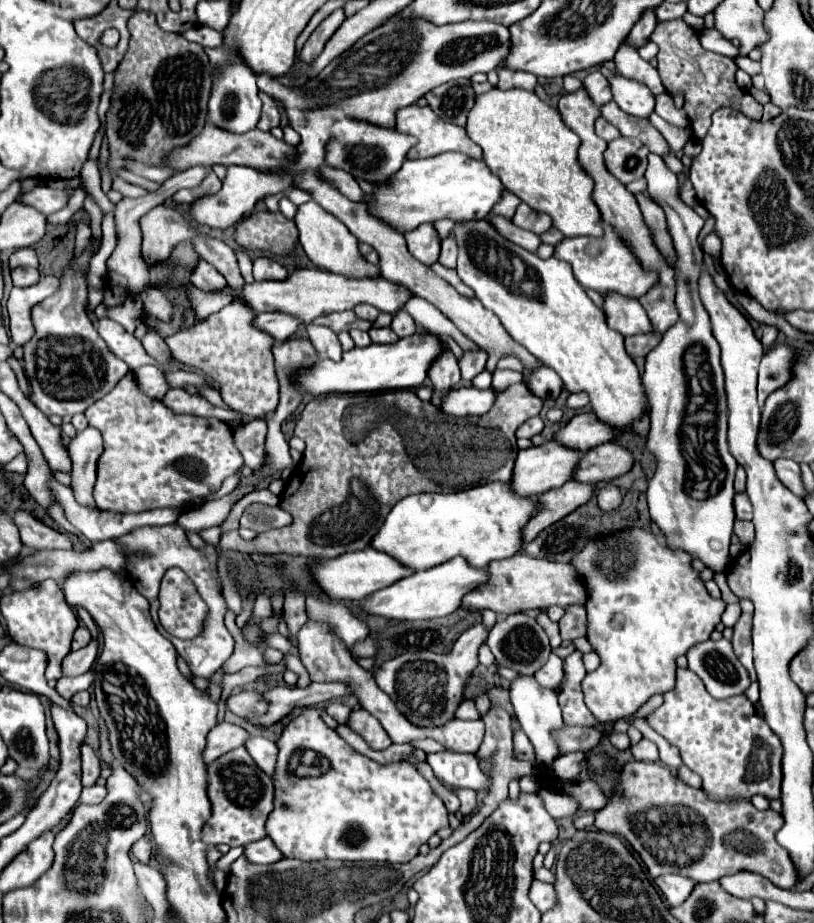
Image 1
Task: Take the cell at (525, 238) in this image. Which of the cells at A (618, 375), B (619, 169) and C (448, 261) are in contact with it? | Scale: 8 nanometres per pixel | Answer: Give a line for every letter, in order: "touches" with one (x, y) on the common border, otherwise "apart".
A: touches (509, 239)
B: apart
C: apart

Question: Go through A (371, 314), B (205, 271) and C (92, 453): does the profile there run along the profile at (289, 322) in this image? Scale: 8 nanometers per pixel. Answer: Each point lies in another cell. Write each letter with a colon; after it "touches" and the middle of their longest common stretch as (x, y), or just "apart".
A: apart
B: apart
C: apart

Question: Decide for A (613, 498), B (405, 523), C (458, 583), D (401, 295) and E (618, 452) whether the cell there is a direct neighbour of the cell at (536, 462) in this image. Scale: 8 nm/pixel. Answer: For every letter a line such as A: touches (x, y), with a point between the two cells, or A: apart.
A: apart
B: touches (520, 492)
C: apart
D: apart
E: touches (577, 465)

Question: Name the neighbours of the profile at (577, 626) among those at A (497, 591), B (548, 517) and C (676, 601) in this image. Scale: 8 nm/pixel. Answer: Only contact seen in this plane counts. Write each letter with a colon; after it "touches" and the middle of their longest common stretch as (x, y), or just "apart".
A: touches (574, 605)
B: apart
C: touches (587, 619)

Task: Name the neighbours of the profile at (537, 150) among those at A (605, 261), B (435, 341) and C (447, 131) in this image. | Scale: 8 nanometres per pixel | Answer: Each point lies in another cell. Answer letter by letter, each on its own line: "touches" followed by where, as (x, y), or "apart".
A: touches (589, 235)
B: apart
C: touches (474, 142)

